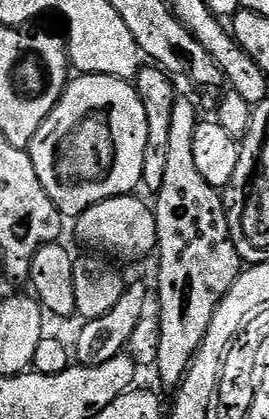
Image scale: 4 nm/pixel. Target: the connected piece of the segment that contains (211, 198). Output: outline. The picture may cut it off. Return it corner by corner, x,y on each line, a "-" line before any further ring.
178,98
171,117
171,145
167,152
167,173
155,202
155,240
161,250
161,268
157,271
157,303
161,306
161,336
157,339
157,371
167,386
177,389
184,384
193,358
207,337
213,314
223,301
231,285
243,270
241,254
235,249
229,232
229,216
225,213
225,200
216,187
207,185
195,165
195,129
199,122
197,111
185,100

